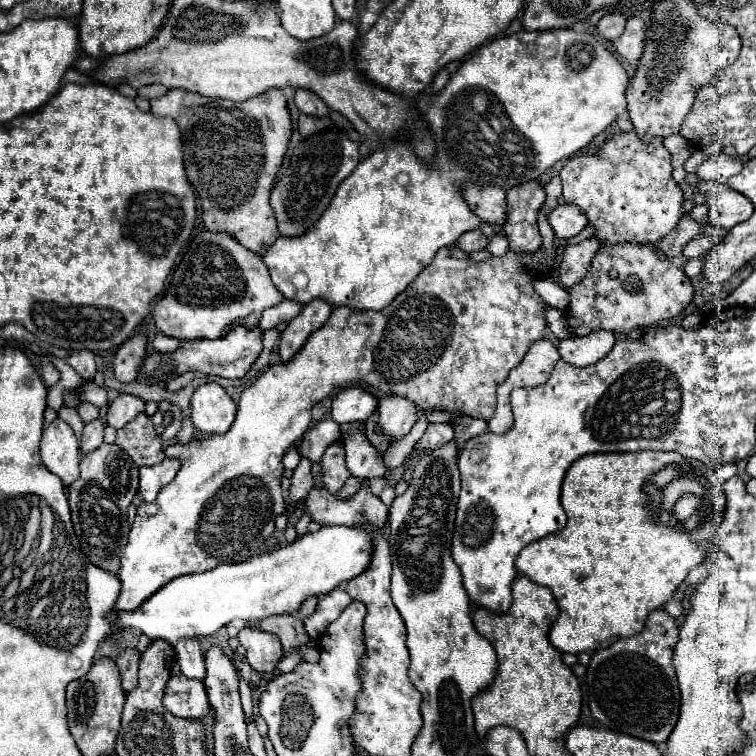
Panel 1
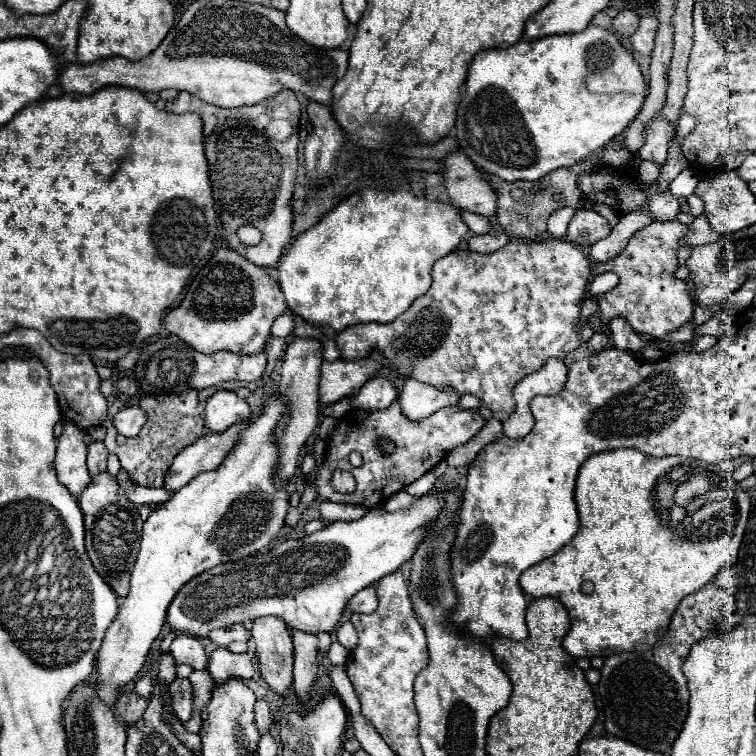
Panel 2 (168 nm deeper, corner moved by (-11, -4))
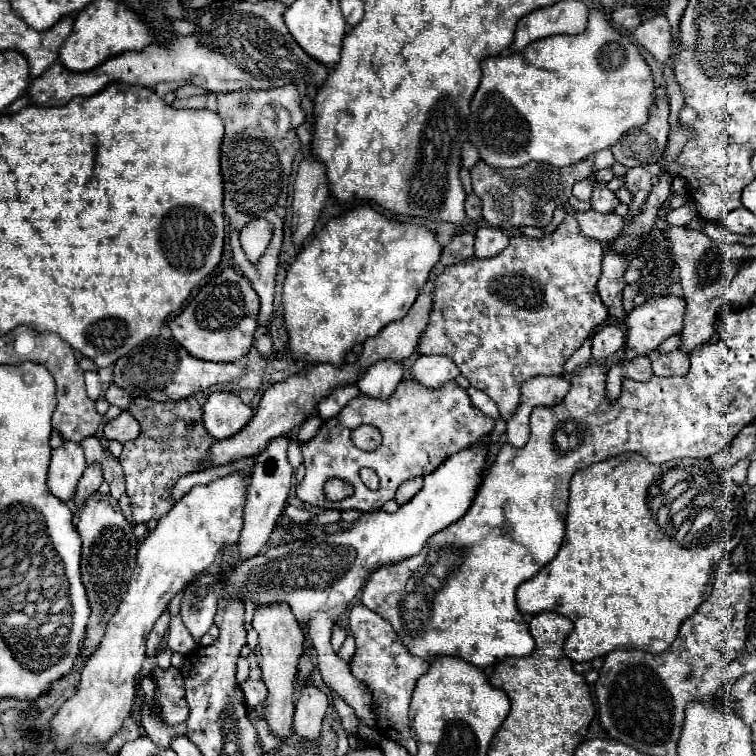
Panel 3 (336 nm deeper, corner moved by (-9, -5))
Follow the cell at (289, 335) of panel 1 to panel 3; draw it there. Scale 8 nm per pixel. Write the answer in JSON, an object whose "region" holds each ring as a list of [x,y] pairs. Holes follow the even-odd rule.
{"region":[[[282,435],[282,437],[274,437],[256,457],[254,457],[254,467],[252,467],[252,475],[250,475],[250,491],[248,491],[248,501],[244,507],[244,529],[240,535],[240,555],[242,561],[250,559],[254,555],[258,555],[264,547],[264,543],[268,541],[276,519],[280,517],[280,513],[284,511],[290,487],[292,487],[292,465],[288,463],[288,445],[290,445],[290,435]]]}

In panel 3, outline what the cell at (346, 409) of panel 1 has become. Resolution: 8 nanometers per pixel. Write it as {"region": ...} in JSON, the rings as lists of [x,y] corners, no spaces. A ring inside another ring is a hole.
{"region":[[[378,361],[376,365],[370,367],[370,371],[366,371],[362,375],[362,379],[358,381],[358,389],[364,395],[376,397],[376,399],[388,399],[396,385],[402,379],[402,363],[396,361]]]}

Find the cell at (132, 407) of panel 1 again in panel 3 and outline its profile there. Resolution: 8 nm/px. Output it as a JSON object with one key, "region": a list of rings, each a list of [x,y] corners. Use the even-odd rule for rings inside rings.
{"region":[[[122,411],[118,417],[104,425],[106,439],[116,439],[120,443],[132,441],[140,435],[140,423],[130,415],[130,411]]]}

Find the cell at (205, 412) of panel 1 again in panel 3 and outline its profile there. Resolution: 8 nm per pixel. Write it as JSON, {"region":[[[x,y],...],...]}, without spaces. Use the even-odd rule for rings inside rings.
{"region":[[[212,393],[204,405],[204,427],[214,439],[226,439],[238,433],[254,415],[250,405],[244,405],[236,393]]]}

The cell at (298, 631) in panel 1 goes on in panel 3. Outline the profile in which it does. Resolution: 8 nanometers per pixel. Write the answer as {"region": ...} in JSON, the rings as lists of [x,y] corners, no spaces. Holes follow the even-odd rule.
{"region":[[[310,679],[300,683],[298,687],[298,703],[294,711],[294,731],[308,741],[316,741],[320,737],[322,719],[330,705],[324,691],[320,691]]]}

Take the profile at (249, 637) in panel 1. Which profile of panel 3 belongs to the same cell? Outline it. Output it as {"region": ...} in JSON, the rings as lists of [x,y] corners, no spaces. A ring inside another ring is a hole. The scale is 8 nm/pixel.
{"region":[[[274,603],[268,607],[256,607],[252,627],[260,635],[260,643],[256,647],[260,669],[262,669],[262,681],[268,687],[268,699],[264,701],[264,719],[270,723],[270,729],[286,739],[292,731],[292,715],[294,715],[294,701],[296,701],[296,675],[298,675],[298,659],[302,657],[304,649],[304,635],[302,629],[292,615],[290,607],[286,603]]]}

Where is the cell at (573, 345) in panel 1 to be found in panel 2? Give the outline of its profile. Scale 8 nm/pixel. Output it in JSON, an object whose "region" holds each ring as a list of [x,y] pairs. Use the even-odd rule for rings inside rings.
{"region":[[[596,332],[596,334],[592,336],[592,340],[588,342],[588,350],[590,350],[590,352],[600,352],[600,350],[608,348],[608,344],[610,344],[610,338],[608,338],[604,332]]]}

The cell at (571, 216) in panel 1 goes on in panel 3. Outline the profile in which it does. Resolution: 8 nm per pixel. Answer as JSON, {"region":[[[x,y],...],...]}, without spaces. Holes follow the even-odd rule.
{"region":[[[592,209],[584,213],[574,213],[574,219],[578,221],[582,235],[598,241],[616,239],[624,225],[624,219],[616,213],[596,213]]]}

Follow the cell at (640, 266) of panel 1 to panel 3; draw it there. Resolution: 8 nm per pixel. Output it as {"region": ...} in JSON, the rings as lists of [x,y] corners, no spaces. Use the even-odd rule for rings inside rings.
{"region":[[[660,295],[640,307],[634,307],[626,317],[626,329],[628,329],[628,343],[626,343],[626,359],[634,359],[638,355],[646,355],[650,349],[660,347],[670,335],[682,331],[686,313],[686,303],[682,297],[676,295]]]}

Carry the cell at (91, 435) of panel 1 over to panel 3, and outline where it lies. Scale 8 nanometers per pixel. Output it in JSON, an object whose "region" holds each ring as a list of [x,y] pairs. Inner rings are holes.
{"region":[[[90,463],[86,467],[80,483],[78,483],[78,491],[76,491],[76,497],[74,497],[76,505],[82,505],[88,495],[98,491],[100,483],[102,483],[102,467],[100,467],[100,463]]]}

